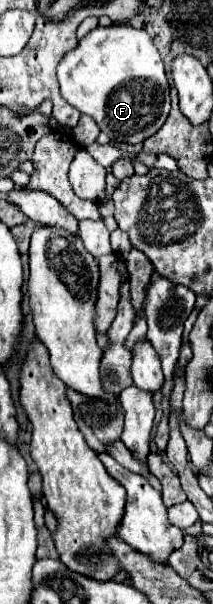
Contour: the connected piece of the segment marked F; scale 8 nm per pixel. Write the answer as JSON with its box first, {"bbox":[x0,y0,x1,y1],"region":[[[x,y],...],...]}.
{"bbox":[57,24,171,144],"region":[[[111,24],[107,28],[97,26],[95,30],[91,30],[85,38],[79,40],[79,44],[73,50],[69,50],[61,58],[57,66],[57,78],[61,86],[61,96],[81,114],[91,116],[99,124],[101,132],[105,132],[115,144],[137,144],[147,140],[163,126],[171,108],[169,82],[159,50],[155,48],[151,36],[145,30],[133,28],[129,24]]]}

